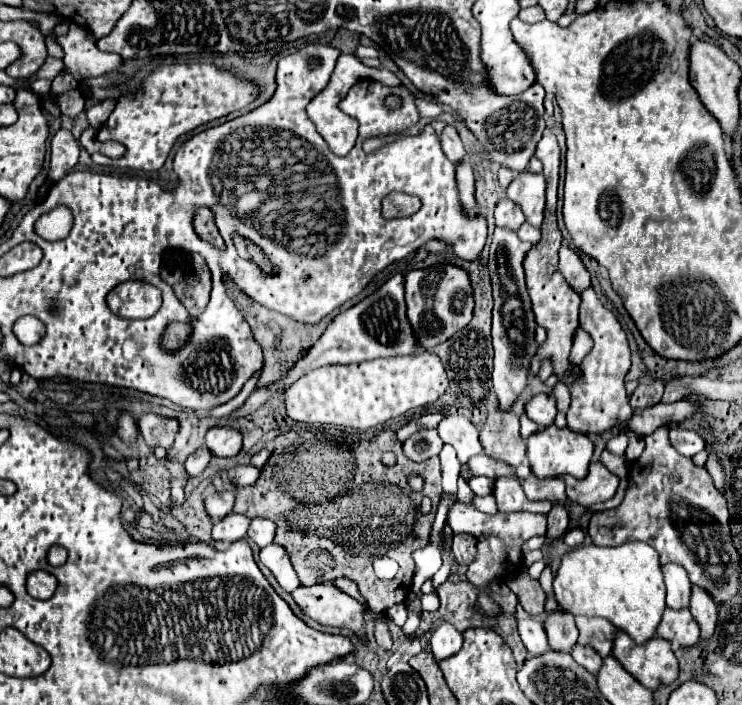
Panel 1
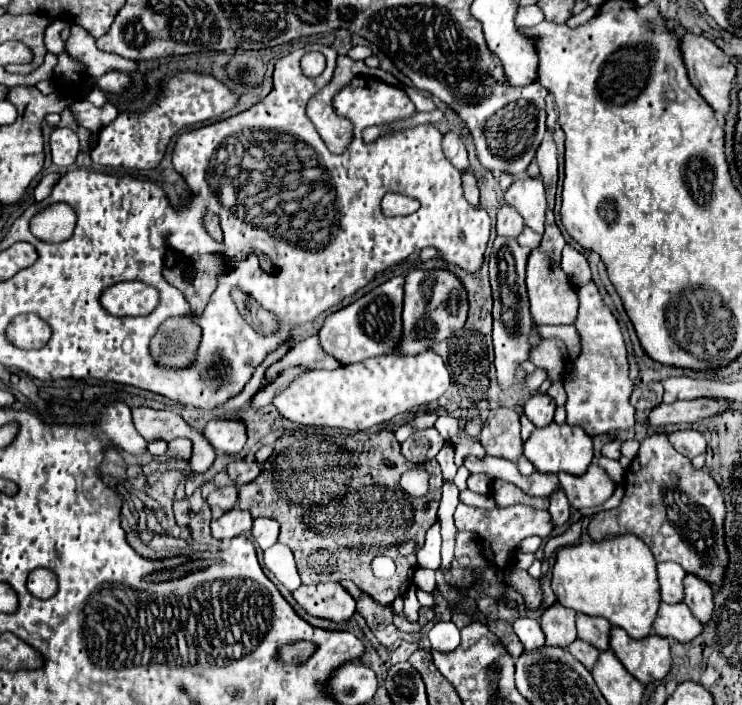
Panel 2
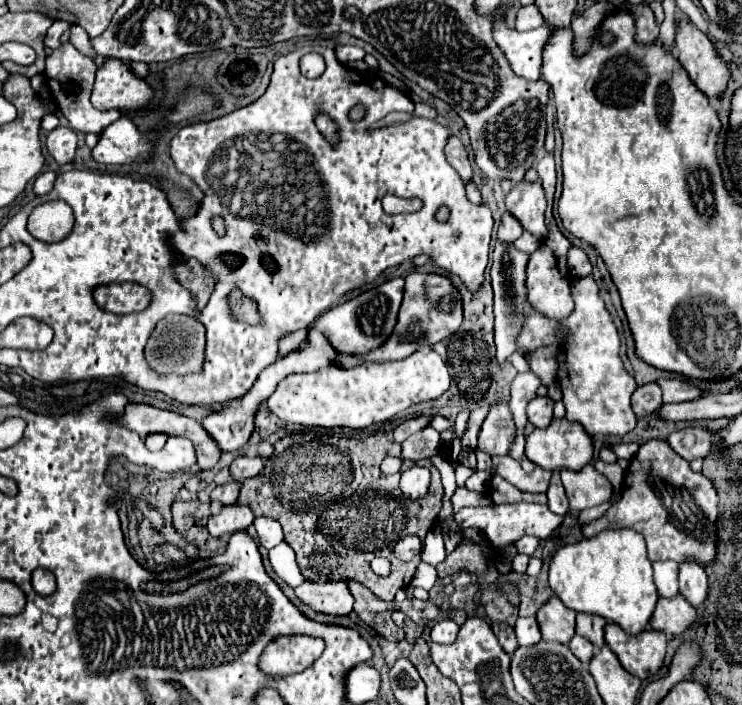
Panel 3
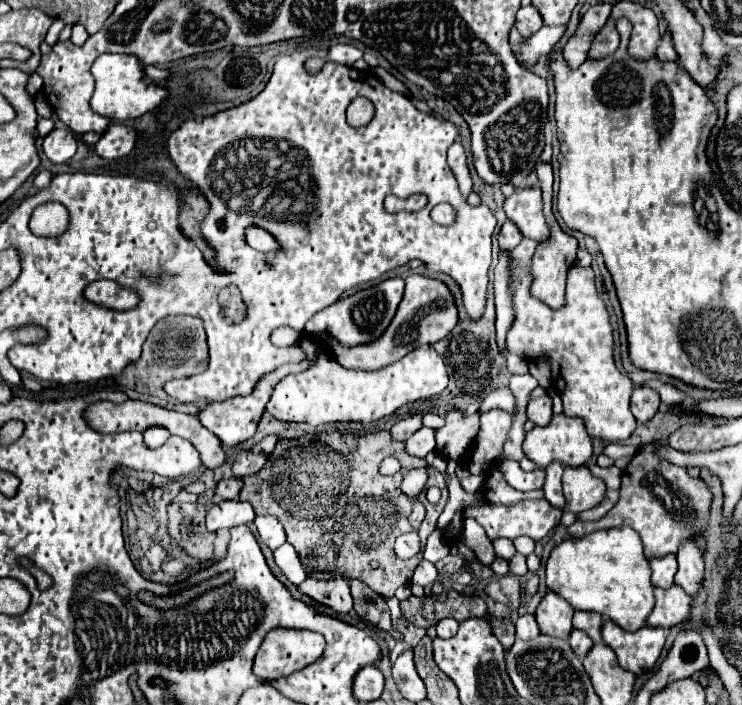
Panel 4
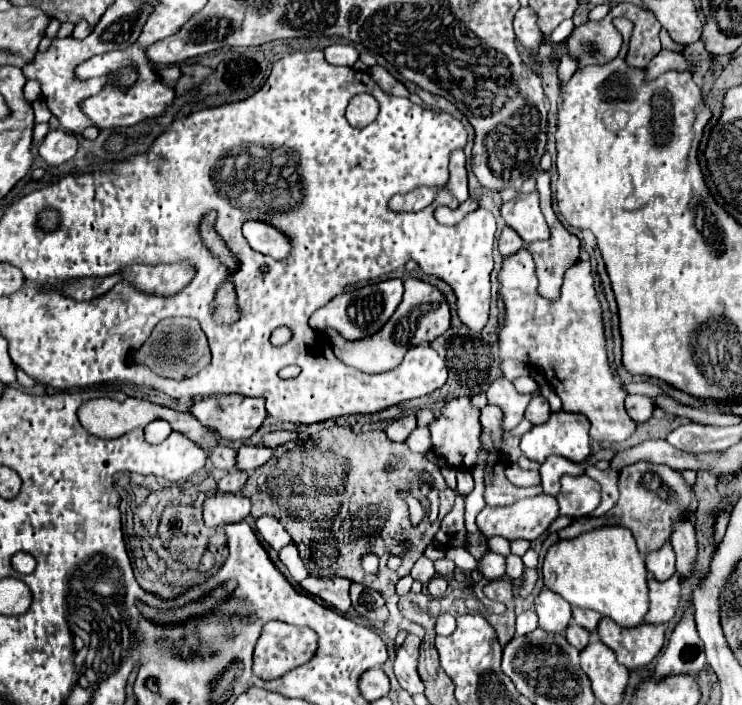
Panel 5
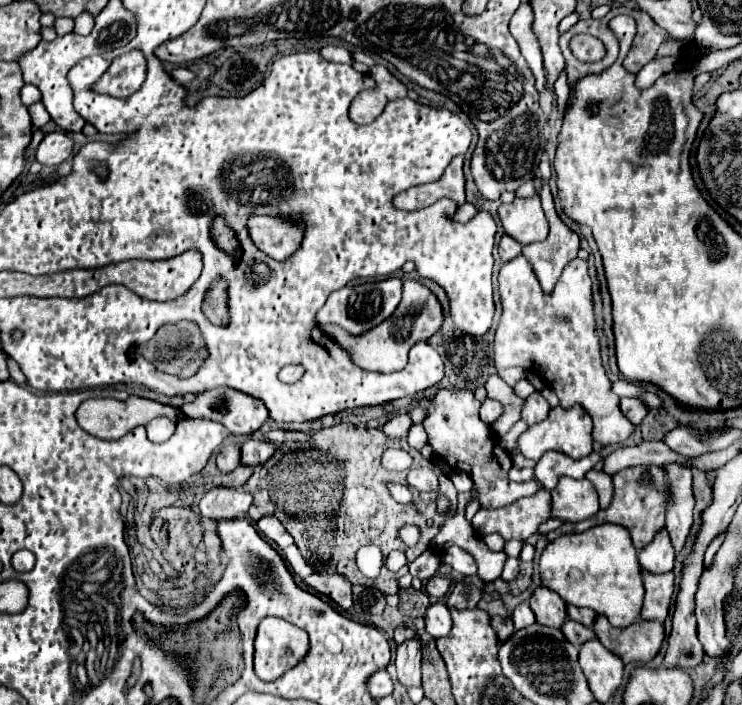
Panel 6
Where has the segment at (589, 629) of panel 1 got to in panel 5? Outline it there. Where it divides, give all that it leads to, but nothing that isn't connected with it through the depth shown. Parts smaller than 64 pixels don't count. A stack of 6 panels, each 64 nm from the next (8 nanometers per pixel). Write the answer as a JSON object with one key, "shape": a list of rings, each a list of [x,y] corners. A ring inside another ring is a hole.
{"shape":[[[574,608],[572,612],[574,612],[574,624],[578,624],[578,626],[590,630],[590,632],[596,630],[596,626],[602,618],[598,612],[584,612],[584,608]]]}

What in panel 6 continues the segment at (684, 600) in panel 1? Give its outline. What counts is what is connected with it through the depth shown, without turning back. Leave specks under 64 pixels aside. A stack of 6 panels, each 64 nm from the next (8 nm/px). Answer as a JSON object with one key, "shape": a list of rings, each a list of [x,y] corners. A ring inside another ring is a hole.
{"shape":[[[660,532],[660,536],[656,536],[656,540],[652,542],[652,546],[644,548],[640,554],[640,564],[644,570],[654,572],[654,574],[664,574],[664,572],[672,572],[674,568],[674,548],[672,542],[668,540],[668,532]]]}

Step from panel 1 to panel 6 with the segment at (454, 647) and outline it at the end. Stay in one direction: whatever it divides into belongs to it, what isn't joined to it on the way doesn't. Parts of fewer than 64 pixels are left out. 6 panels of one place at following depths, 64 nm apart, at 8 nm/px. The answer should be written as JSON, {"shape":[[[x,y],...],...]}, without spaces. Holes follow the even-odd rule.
{"shape":[[[442,602],[432,604],[426,614],[426,632],[430,632],[434,638],[440,638],[440,636],[448,636],[450,630],[452,630],[450,610]]]}

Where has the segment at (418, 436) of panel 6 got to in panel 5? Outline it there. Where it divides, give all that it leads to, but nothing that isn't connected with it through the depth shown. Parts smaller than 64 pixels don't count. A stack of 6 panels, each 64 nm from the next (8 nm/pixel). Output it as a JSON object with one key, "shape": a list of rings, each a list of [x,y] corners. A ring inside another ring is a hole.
{"shape":[[[418,426],[406,440],[408,448],[412,452],[418,452],[418,454],[426,454],[430,448],[432,448],[432,440],[430,440],[430,430],[426,426]]]}

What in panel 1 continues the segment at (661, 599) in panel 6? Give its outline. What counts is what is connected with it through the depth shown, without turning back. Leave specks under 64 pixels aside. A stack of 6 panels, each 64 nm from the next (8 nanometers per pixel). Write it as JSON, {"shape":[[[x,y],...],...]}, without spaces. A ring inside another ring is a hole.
{"shape":[[[666,608],[656,636],[668,642],[674,642],[678,646],[690,648],[698,644],[700,628],[688,610],[672,612],[672,608]]]}

